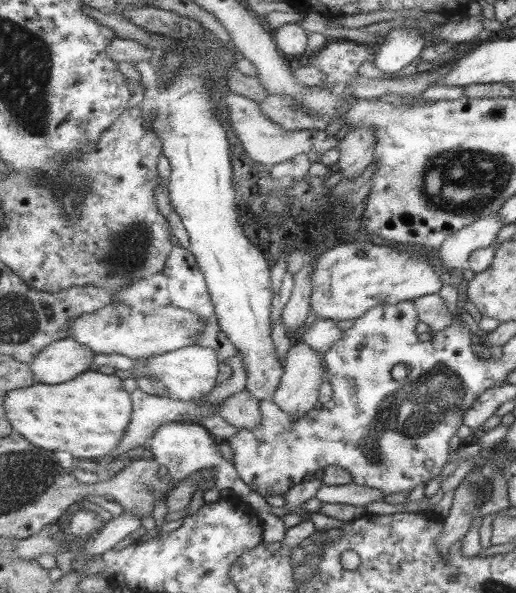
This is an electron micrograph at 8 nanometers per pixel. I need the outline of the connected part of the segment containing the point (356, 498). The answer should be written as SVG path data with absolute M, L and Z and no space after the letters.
M353 482L350 485L324 486L317 493L316 499L319 499L323 504L354 505L365 509L373 502L383 501L385 497L386 494L379 489L359 486Z

